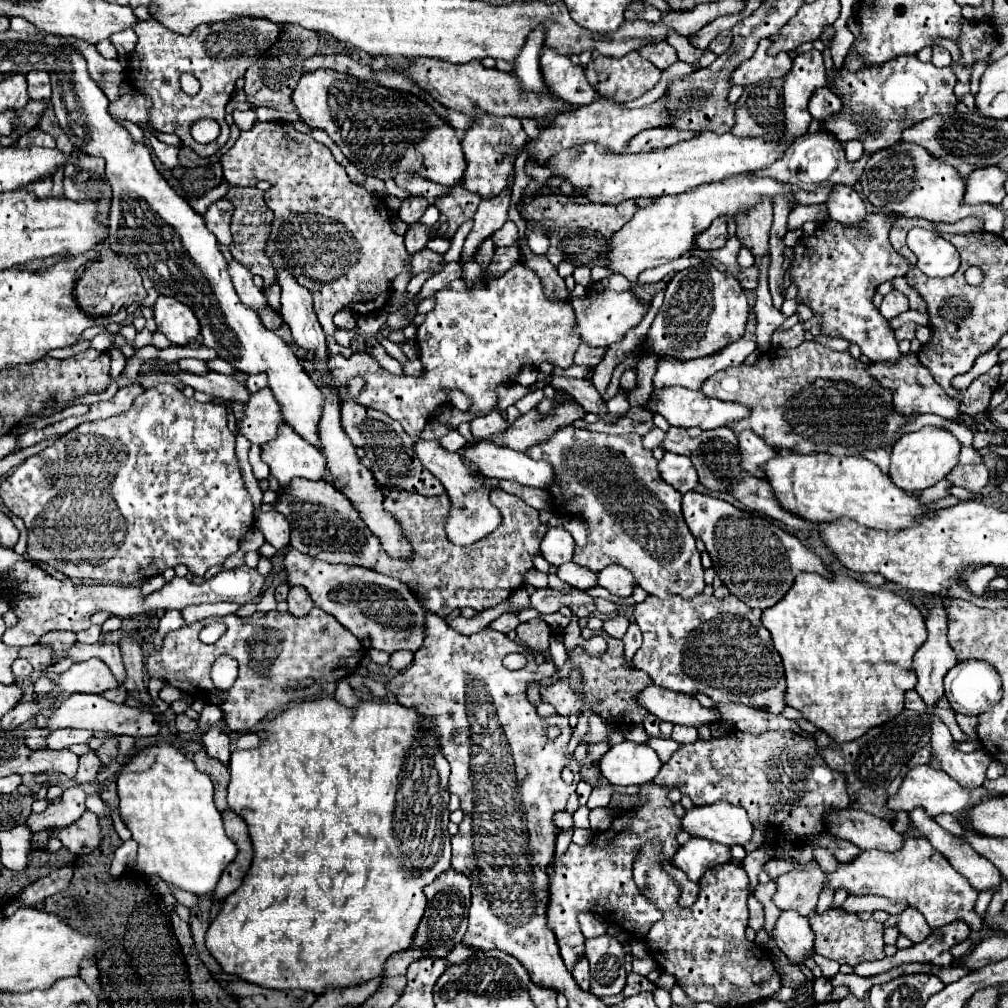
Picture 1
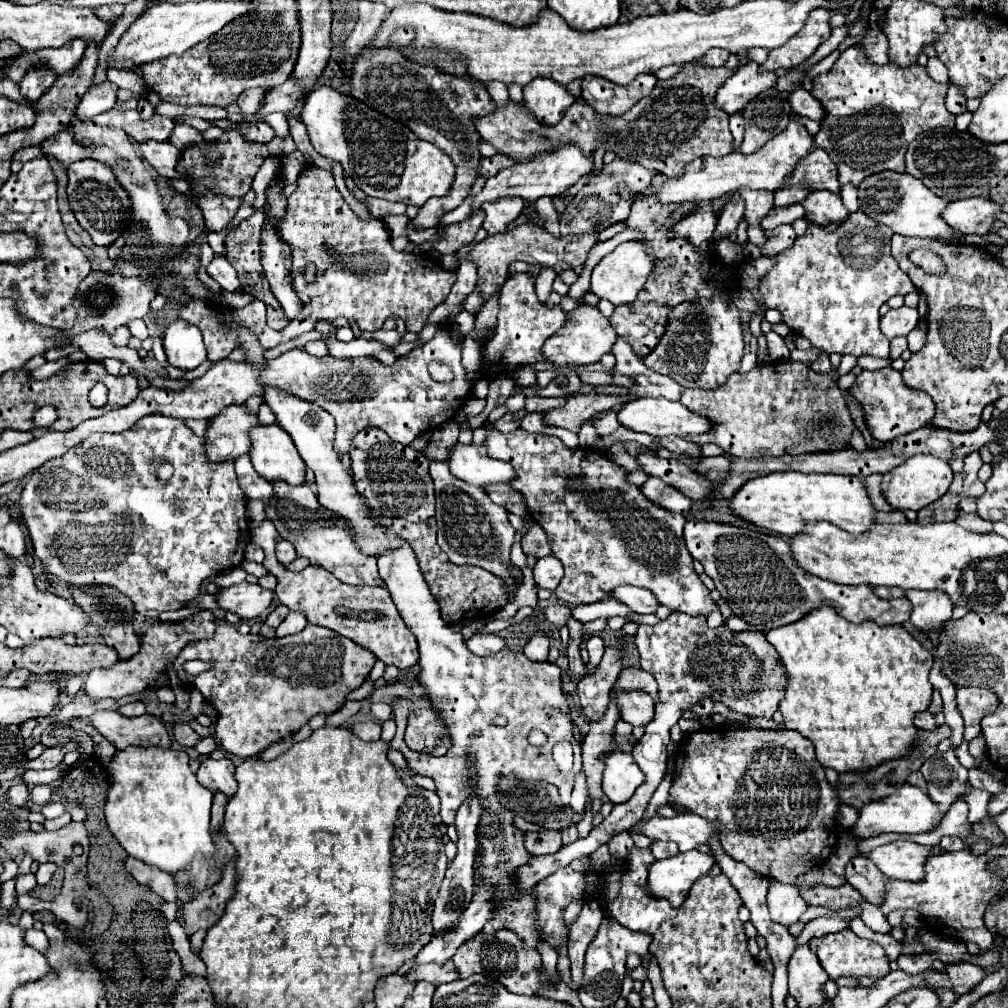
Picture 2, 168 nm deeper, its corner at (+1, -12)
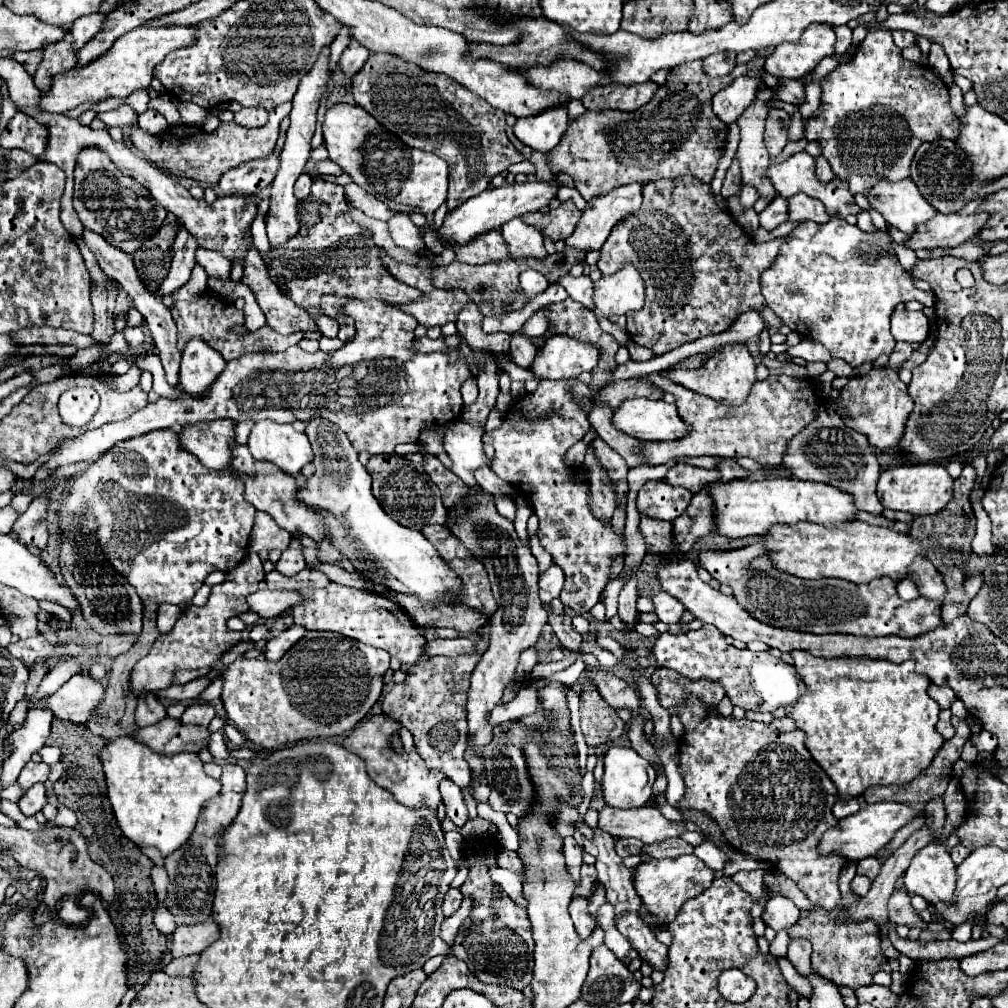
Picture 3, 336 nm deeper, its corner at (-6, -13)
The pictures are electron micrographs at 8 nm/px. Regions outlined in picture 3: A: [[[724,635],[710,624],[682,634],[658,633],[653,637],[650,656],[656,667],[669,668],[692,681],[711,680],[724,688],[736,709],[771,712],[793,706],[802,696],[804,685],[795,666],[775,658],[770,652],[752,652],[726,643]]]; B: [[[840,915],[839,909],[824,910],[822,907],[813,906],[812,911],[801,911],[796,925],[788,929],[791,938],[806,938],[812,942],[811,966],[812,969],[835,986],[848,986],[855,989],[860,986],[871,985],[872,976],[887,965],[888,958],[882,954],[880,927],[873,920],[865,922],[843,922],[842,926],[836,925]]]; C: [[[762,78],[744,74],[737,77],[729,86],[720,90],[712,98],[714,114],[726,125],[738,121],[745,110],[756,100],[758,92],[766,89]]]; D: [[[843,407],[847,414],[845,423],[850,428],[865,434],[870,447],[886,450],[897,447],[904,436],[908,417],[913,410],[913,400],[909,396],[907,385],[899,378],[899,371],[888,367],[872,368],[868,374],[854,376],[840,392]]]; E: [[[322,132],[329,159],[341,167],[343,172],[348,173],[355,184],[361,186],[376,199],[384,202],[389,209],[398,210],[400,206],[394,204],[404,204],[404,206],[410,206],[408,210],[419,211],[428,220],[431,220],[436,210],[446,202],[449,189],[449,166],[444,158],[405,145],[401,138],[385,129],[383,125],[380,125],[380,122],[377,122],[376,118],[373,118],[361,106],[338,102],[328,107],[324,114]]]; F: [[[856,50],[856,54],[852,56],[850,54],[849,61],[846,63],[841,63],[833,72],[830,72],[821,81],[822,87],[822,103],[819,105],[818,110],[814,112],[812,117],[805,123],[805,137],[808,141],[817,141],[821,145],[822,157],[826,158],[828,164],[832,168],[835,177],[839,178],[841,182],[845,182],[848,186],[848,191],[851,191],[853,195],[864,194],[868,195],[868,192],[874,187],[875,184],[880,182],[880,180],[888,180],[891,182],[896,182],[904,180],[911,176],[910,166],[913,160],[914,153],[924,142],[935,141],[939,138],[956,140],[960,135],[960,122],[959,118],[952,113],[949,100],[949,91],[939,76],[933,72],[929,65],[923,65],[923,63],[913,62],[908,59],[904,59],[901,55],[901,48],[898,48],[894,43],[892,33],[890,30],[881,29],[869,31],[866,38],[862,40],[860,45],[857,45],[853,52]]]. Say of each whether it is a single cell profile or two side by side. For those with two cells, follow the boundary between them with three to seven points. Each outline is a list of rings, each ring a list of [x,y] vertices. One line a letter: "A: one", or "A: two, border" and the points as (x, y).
A: one
B: one
C: one
D: one
E: one
F: one

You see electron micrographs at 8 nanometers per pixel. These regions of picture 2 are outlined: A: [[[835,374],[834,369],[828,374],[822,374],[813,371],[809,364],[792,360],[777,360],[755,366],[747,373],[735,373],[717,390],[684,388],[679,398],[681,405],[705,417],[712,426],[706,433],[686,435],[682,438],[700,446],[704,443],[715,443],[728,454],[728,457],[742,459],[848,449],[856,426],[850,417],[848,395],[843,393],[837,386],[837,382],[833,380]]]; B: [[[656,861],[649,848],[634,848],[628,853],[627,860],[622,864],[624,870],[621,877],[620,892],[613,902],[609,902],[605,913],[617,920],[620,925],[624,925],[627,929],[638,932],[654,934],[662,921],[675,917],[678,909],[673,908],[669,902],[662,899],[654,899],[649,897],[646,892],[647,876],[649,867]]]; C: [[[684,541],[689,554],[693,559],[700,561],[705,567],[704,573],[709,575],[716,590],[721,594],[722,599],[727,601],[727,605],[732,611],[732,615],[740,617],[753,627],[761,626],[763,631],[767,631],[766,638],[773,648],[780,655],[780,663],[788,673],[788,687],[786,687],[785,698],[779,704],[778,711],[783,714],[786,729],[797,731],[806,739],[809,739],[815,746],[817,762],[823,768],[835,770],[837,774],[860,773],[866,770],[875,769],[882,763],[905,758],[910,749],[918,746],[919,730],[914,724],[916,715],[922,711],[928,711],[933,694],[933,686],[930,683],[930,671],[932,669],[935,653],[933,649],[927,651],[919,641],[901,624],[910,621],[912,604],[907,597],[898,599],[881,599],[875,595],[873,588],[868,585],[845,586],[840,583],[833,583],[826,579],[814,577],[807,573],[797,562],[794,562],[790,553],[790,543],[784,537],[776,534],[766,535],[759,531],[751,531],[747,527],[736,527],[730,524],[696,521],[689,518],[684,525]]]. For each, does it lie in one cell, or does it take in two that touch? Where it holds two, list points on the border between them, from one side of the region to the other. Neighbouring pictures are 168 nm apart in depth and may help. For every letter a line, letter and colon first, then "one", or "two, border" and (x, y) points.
A: one
B: one
C: two, border (900, 625), (882, 626), (871, 620), (851, 622), (824, 605), (799, 620), (767, 632)

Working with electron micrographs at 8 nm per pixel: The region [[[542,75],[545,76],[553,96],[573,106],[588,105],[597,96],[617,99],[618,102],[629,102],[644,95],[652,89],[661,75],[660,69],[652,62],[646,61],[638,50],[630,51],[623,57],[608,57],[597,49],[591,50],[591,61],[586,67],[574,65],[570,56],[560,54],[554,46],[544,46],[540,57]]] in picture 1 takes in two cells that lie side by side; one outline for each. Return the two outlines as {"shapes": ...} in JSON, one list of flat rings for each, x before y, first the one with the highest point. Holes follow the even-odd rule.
{"shapes":[[[544,46,540,66,555,98,573,106,588,105,597,98,596,89,586,79,585,67,574,65,570,56,560,54,554,46]],[[597,49,591,50,591,61,585,65,585,75,590,85,594,86,597,96,606,96,617,99,618,102,629,102,644,95,652,89,661,75,660,69,652,62,646,61,638,50,630,51,623,57,608,57]]]}

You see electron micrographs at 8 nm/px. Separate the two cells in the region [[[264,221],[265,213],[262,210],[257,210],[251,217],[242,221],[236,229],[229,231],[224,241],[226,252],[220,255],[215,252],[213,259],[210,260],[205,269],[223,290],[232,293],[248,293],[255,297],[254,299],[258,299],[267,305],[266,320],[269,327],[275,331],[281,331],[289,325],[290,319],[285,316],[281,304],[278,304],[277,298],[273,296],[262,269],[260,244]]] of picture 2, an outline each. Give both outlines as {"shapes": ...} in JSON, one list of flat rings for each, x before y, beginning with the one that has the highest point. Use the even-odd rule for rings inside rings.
{"shapes":[[[257,210,251,217,242,221,236,229,229,231,224,241,224,247,226,248,224,256,237,272,242,293,248,293,255,297,254,299,258,299,267,305,266,320,269,327,275,331,281,331,289,325,290,319,285,316,281,304,278,304,277,298,273,296,273,292,271,292,269,283,266,280,265,272,262,269,260,244,264,221,265,213,262,210]],[[214,253,213,259,210,260,209,265,205,267,207,273,216,281,220,287,225,291,232,293,241,293,242,288,237,276,235,268,231,266,224,254]]]}

